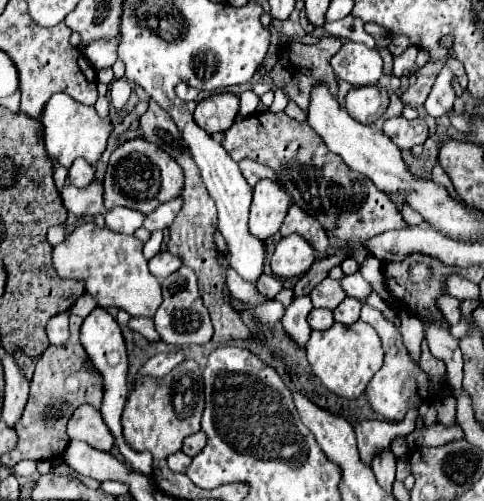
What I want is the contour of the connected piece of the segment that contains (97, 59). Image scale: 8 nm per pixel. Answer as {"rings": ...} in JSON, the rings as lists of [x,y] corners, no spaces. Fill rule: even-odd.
{"rings":[[[118,37],[110,41],[94,41],[86,45],[84,53],[88,61],[94,65],[94,69],[102,69],[102,67],[110,67],[116,61],[116,47],[118,47]]]}

